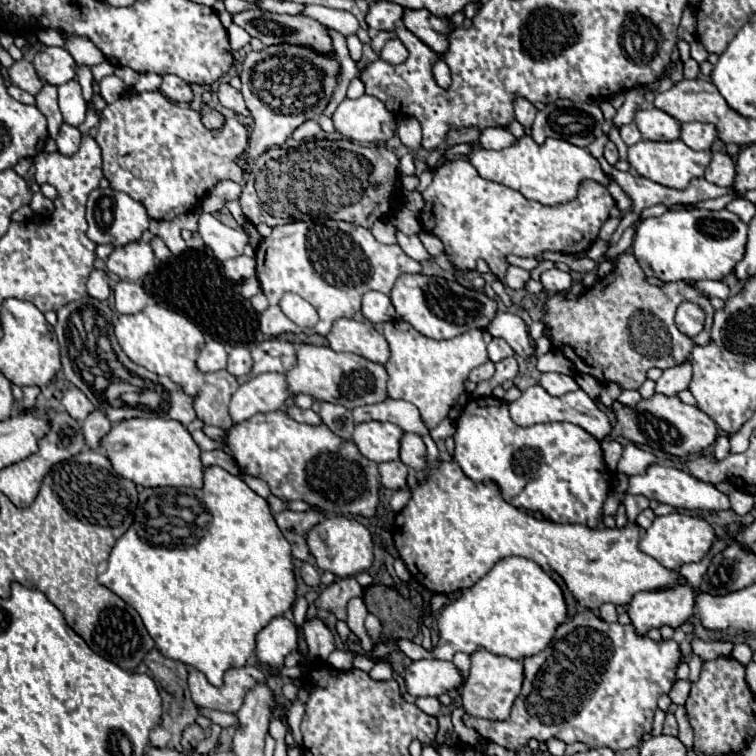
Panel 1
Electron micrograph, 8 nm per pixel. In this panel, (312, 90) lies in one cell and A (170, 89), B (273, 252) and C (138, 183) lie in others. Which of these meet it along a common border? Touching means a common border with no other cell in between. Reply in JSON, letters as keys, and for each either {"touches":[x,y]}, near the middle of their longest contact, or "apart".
{"A":"apart","B":"apart","C":{"touches":[240,156]}}

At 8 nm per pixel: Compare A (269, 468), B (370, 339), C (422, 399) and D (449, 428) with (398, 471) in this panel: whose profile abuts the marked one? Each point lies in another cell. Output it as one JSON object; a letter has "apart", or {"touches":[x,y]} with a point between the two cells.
{"A":{"touches":[378,475]},"B":"apart","C":"apart","D":"apart"}

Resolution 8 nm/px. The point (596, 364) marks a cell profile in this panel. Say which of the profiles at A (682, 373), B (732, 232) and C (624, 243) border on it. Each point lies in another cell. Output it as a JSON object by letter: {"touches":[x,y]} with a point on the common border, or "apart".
{"A":{"touches":[677,364]},"B":{"touches":[638,263]},"C":{"touches":[621,253]}}

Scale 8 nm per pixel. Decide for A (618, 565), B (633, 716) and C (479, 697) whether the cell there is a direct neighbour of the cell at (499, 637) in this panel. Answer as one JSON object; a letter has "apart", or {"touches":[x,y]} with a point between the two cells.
{"A":{"touches":[502,559]},"B":{"touches":[548,643]},"C":{"touches":[495,653]}}

